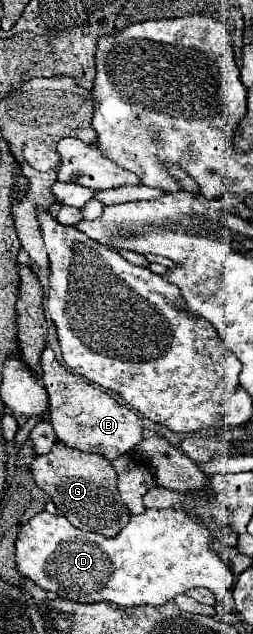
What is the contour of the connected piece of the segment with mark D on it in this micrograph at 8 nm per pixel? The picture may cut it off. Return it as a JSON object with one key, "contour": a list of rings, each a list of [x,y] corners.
{"contour":[[[146,509],[140,515],[132,515],[120,535],[114,539],[104,539],[102,535],[80,531],[66,517],[42,511],[22,527],[16,539],[16,563],[18,571],[42,589],[54,593],[60,599],[80,603],[112,601],[120,607],[164,605],[178,593],[186,593],[192,587],[206,587],[220,603],[228,603],[234,589],[234,575],[230,567],[220,555],[216,555],[214,533],[208,529],[208,525],[188,517],[188,513],[180,509]]]}

